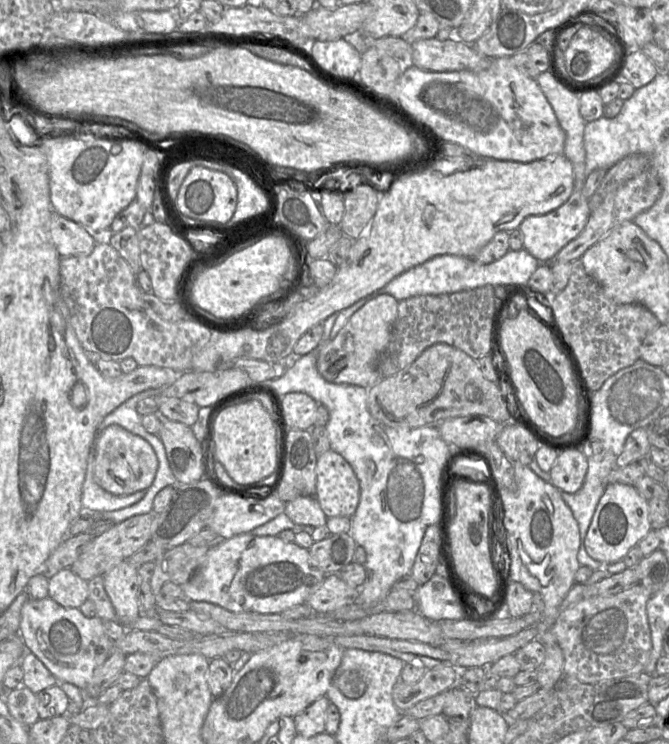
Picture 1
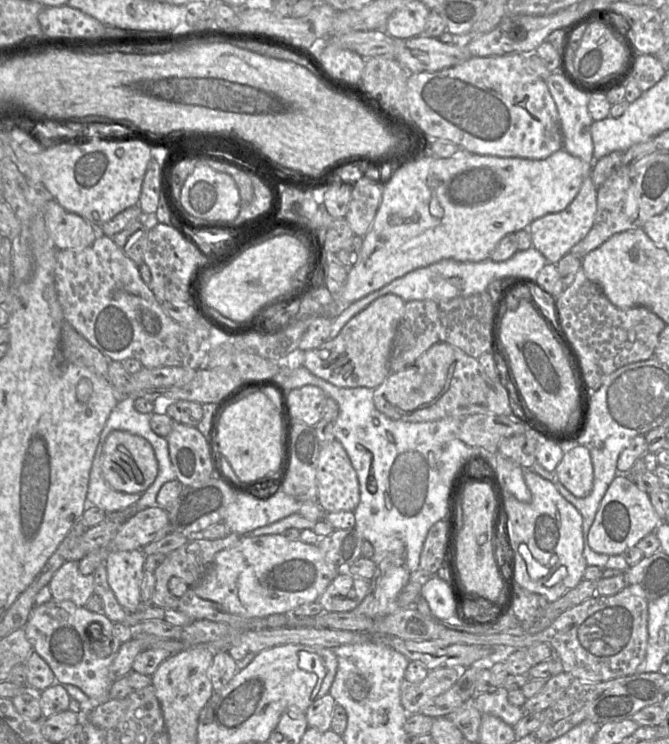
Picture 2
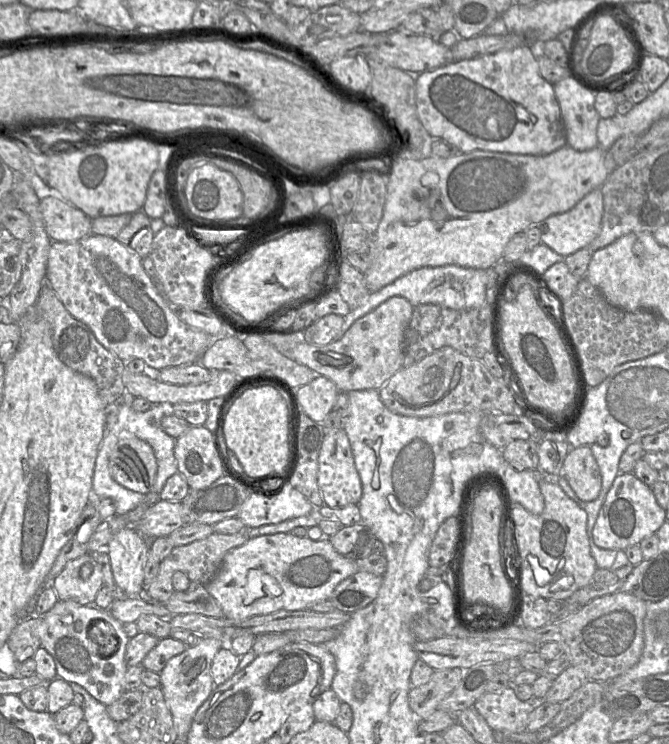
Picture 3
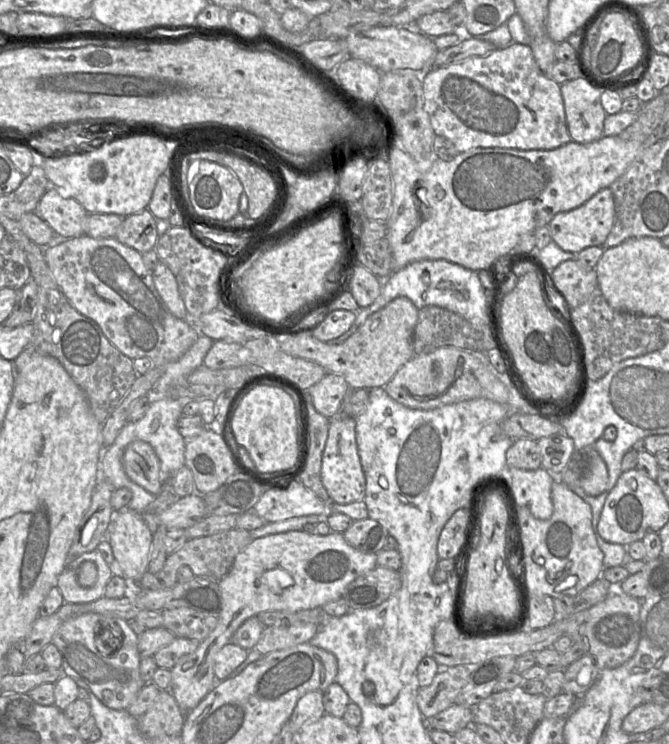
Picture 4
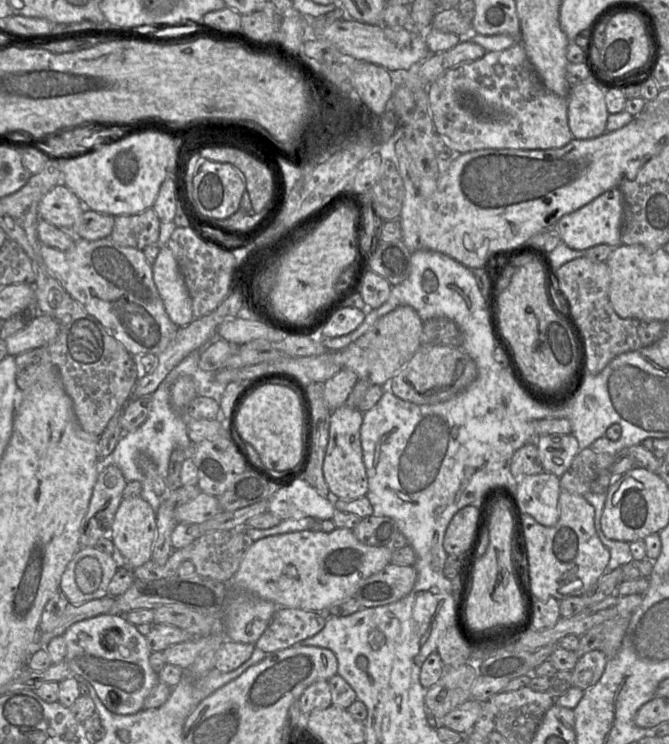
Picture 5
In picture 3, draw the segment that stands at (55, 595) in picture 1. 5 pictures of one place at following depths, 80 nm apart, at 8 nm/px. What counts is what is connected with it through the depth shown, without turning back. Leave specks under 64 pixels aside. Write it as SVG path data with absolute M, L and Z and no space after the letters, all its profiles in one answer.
M91 554L69 561L52 581L59 600L73 600L83 606L94 604L102 586L101 566Z

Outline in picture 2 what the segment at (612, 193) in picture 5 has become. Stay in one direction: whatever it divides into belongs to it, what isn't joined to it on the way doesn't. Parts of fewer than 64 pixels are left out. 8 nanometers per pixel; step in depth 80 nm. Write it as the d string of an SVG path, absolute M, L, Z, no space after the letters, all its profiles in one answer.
M587 176L574 200L564 210L547 214L529 225L527 229L531 235L532 247L537 249L548 263L556 264L588 234L597 211L597 191L591 176Z

